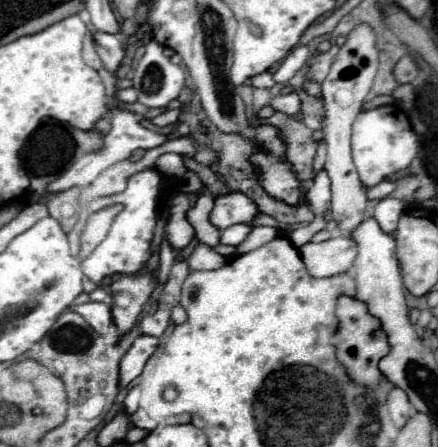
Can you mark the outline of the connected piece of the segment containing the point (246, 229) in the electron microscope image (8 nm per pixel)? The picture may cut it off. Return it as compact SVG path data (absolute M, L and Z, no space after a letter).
M246 223L232 225L232 227L228 227L228 229L222 231L222 235L220 235L220 243L224 243L224 245L232 245L232 247L238 247L238 245L248 237L250 231L252 231L252 225L246 225Z

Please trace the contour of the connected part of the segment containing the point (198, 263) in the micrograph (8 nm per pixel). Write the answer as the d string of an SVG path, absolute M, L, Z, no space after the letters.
M200 243L192 255L188 257L188 265L192 271L198 271L198 269L218 269L226 263L226 259L222 255L218 255L216 251L212 251L208 245Z

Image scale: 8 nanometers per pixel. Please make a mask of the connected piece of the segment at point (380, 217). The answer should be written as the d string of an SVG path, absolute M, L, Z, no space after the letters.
M386 197L386 199L382 199L376 205L374 219L378 221L378 225L380 225L382 231L394 233L396 231L396 225L398 225L398 219L400 219L400 213L406 213L410 207L412 205L408 201L394 199L394 197Z

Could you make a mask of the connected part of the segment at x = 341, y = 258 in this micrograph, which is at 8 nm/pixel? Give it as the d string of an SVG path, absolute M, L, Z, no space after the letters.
M336 237L322 243L306 243L298 251L312 277L332 277L348 273L356 259L356 243L350 237Z

